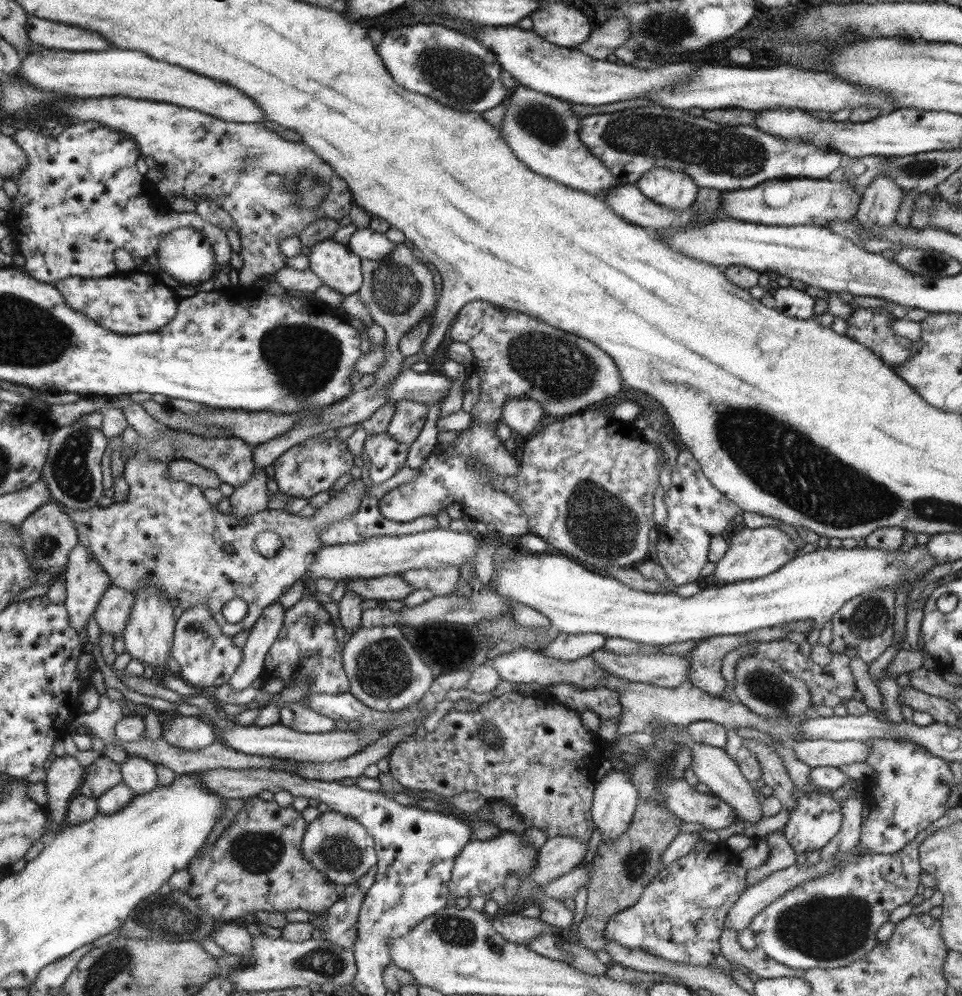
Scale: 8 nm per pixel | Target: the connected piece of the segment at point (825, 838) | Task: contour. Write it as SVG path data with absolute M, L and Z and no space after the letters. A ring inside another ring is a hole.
M827 788L821 790L807 790L801 792L801 796L797 798L797 808L789 812L789 822L783 828L783 836L787 838L789 846L799 854L807 854L811 850L823 848L825 844L829 844L829 840L839 832L841 828L841 802L831 798L831 792Z

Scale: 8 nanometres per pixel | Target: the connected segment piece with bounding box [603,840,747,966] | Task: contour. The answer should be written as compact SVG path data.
M701 840L687 856L677 858L669 866L661 868L659 876L645 886L641 898L633 908L625 908L617 914L613 914L605 924L605 940L619 944L627 950L641 950L653 958L659 958L663 962L679 962L679 964L691 964L691 966L709 966L713 960L721 954L719 952L719 936L725 930L725 916L733 908L733 904L739 900L739 896L747 888L747 872L745 868L735 862L735 856L727 850L727 846L711 844Z

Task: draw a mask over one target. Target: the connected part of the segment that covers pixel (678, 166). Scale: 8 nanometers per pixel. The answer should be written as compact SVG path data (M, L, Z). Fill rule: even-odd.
M657 106L629 108L621 112L611 112L611 114L585 116L581 118L579 136L581 136L581 142L589 148L589 152L597 160L601 160L601 164L611 172L613 178L617 178L621 186L637 184L641 176L645 176L653 168L669 168L671 172L687 174L693 180L693 184L697 184L699 188L735 192L735 190L755 188L757 184L765 184L767 180L797 180L797 178L823 180L839 166L839 158L843 156L837 150L815 148L811 142L785 140L767 132L761 132L755 126L721 126L705 118L693 118L689 114L683 114L677 110L665 110Z

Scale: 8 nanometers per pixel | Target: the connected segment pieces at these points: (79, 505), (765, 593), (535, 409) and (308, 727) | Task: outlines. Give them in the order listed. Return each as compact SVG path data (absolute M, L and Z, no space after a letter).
M79 420L73 422L71 426L63 426L55 430L41 472L41 480L47 482L53 500L75 510L89 510L97 506L97 500L103 496L101 456L103 450L107 448L107 440L109 438L103 438L101 430L87 428Z
M919 544L907 552L903 550L889 552L889 550L871 550L871 548L849 548L849 550L817 548L815 552L795 556L783 568L779 568L777 572L765 578L743 580L727 586L719 584L715 588L705 588L691 598L681 598L675 592L647 594L647 592L631 590L625 584L617 582L615 578L593 574L591 568L583 568L581 564L577 564L573 558L567 558L567 556L517 552L515 560L507 564L503 562L503 566L493 574L489 590L541 612L551 622L553 628L565 634L601 634L605 638L625 638L639 644L667 646L667 644L687 642L687 640L709 640L711 636L733 636L733 634L741 636L753 630L779 628L783 624L801 622L801 620L813 620L813 624L819 628L821 624L829 622L841 610L843 604L847 604L857 596L869 594L873 590L893 590L895 594L899 584L907 584L911 590L913 582L923 578L923 574L927 574L933 566L937 566L937 562L925 550L925 546L919 546Z
M509 398L501 408L501 422L519 436L531 436L543 416L541 406L535 400Z
M283 704L279 708L279 724L303 734L325 734L335 730L335 722L313 712L303 704Z

